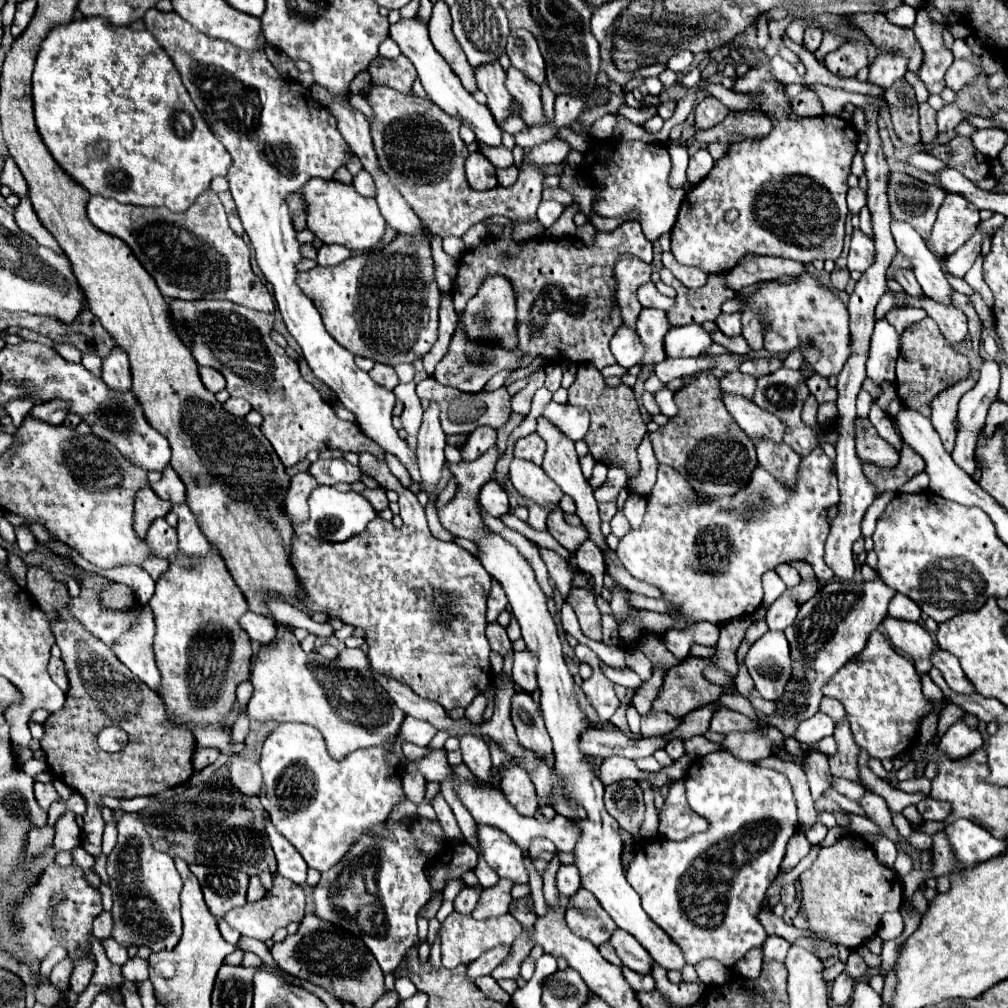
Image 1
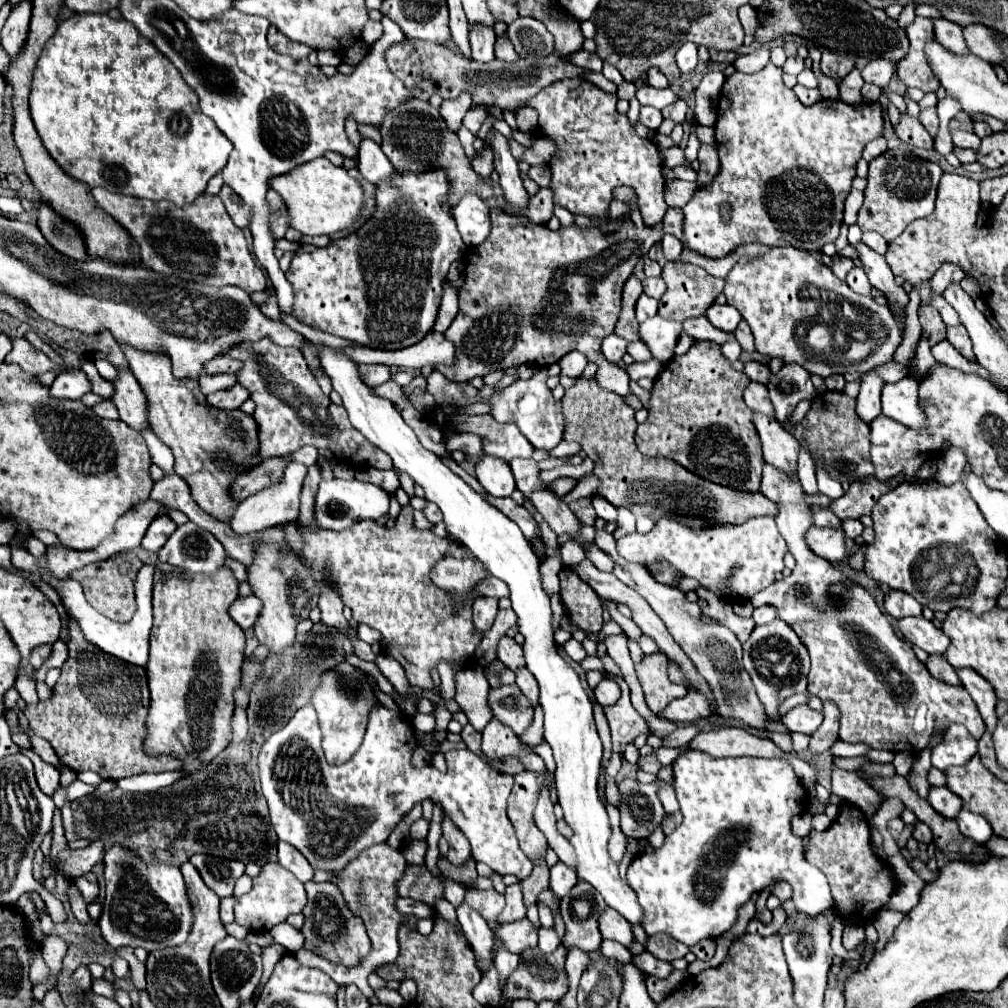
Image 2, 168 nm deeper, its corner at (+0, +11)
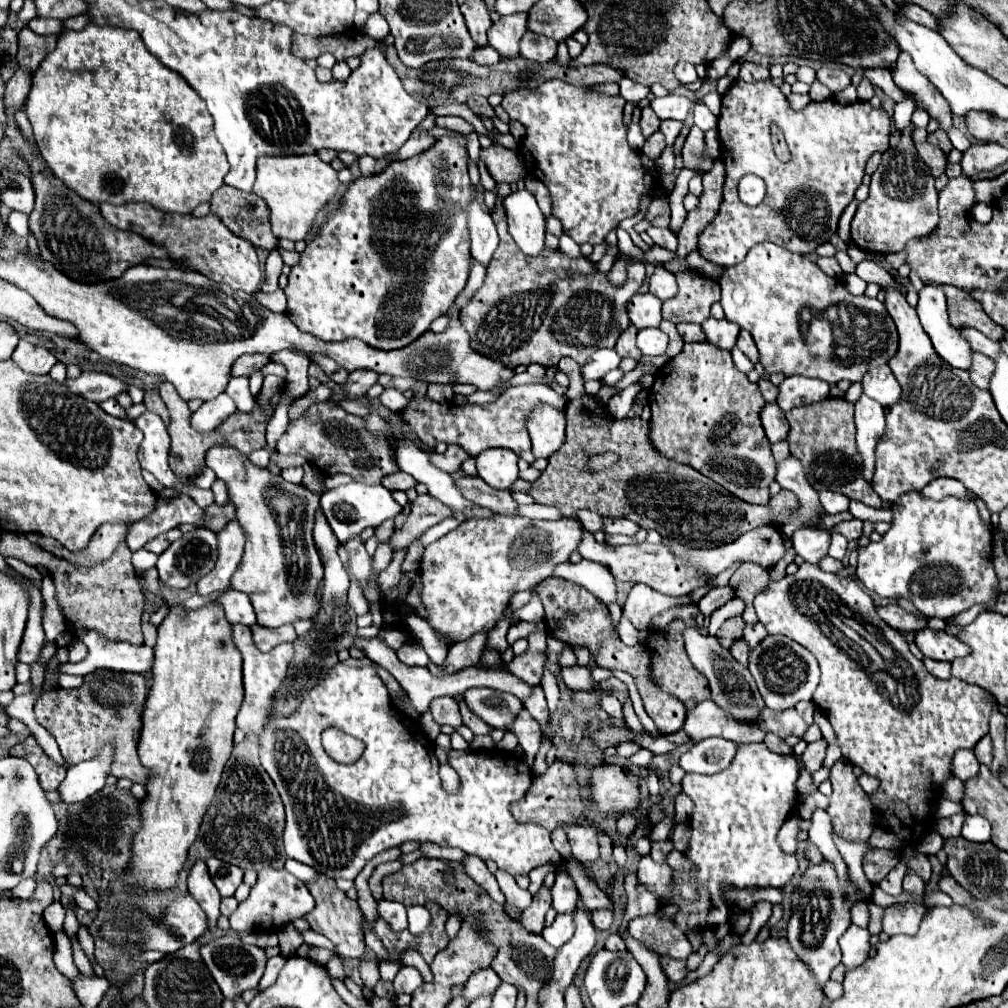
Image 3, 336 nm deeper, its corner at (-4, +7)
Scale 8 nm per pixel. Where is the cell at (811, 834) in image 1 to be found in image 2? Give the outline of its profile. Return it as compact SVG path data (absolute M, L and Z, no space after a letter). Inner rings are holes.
M802 813L800 817L792 819L792 833L798 837L804 837L812 831L812 815L810 813Z

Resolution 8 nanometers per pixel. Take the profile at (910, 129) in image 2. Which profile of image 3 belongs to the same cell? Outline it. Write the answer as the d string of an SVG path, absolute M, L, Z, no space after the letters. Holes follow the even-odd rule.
M916 143L916 149L918 149L918 155L922 157L922 161L930 167L932 177L944 175L948 161L940 149L936 149L934 145L928 145L928 143Z

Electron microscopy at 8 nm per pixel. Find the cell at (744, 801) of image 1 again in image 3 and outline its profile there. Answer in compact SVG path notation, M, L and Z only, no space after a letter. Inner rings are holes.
M748 743L740 745L736 751L736 757L732 765L716 775L694 775L688 773L682 781L682 791L694 801L696 809L690 817L690 829L692 837L688 843L688 851L684 853L694 865L694 873L676 873L674 871L674 889L672 889L672 901L658 911L658 917L672 921L680 931L690 933L698 931L700 927L714 927L718 923L728 921L730 907L722 899L724 887L784 887L796 873L798 873L798 859L796 855L784 853L776 845L776 833L784 819L798 807L798 795L796 795L796 779L800 773L800 763L796 757L784 757L776 755L766 749L764 743ZM680 883L692 883L696 891L700 893L700 899L696 903L684 901L678 895L676 885Z

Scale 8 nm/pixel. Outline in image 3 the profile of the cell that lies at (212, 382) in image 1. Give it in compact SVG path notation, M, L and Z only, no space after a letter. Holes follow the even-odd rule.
M254 353L254 355L244 355L236 361L234 369L232 369L232 377L240 377L240 375L252 375L254 371L262 369L266 363L270 361L268 355L262 353Z

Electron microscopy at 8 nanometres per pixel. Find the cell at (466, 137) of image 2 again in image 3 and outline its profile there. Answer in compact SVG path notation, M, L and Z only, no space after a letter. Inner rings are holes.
M476 191L472 193L472 201L470 201L468 225L470 225L470 239L472 239L472 257L484 267L488 267L498 245L498 233L490 213L480 207L476 199Z

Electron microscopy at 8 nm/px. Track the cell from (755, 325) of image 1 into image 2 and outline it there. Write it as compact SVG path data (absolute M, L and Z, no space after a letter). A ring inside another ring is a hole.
M742 319L734 331L736 335L736 341L742 345L744 351L754 351L754 337L752 337L752 331L750 331L750 325Z

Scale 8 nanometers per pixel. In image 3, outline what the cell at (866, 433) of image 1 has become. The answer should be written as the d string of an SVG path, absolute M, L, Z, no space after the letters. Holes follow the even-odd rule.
M828 397L816 405L790 409L786 413L786 419L790 421L790 455L802 463L806 479L816 491L836 491L848 499L862 501L868 507L882 509L880 497L874 493L870 483L860 477L860 455L856 453L856 425L852 403Z

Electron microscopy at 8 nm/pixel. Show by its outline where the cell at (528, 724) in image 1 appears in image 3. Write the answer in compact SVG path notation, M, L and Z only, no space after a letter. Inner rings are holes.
M472 687L462 697L474 715L496 729L506 729L522 709L522 701L512 693L488 687Z

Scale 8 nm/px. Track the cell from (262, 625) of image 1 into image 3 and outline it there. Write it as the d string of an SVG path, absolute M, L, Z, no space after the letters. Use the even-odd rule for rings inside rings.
M228 589L216 599L216 603L224 609L224 617L228 619L228 623L242 623L242 625L256 623L256 613L246 593Z

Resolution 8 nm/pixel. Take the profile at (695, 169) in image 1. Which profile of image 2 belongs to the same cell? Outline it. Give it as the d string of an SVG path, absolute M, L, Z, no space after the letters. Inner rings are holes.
M672 147L672 149L662 149L660 151L662 153L662 157L664 157L664 165L668 165L668 167L678 167L678 165L690 165L690 163L694 163L694 161L688 161L686 157L684 157L684 149L680 149L680 147Z

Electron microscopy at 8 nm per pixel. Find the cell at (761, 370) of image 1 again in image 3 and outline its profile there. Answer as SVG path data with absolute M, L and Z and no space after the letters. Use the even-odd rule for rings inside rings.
M760 379L758 387L760 387L760 391L762 391L762 395L768 403L776 403L776 397L778 397L778 387L776 385L772 385L768 379Z

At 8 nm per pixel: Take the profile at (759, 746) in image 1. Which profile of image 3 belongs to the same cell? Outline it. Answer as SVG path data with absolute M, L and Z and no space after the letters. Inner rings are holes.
M710 737L704 741L698 741L690 747L690 751L686 751L678 765L686 771L686 773L720 773L724 771L730 763L732 757L738 749L738 743L722 739L722 737Z

